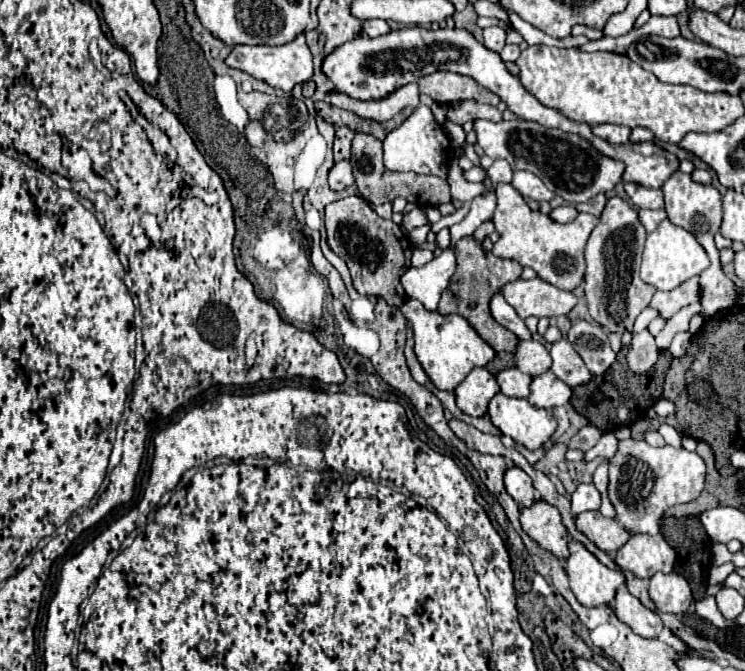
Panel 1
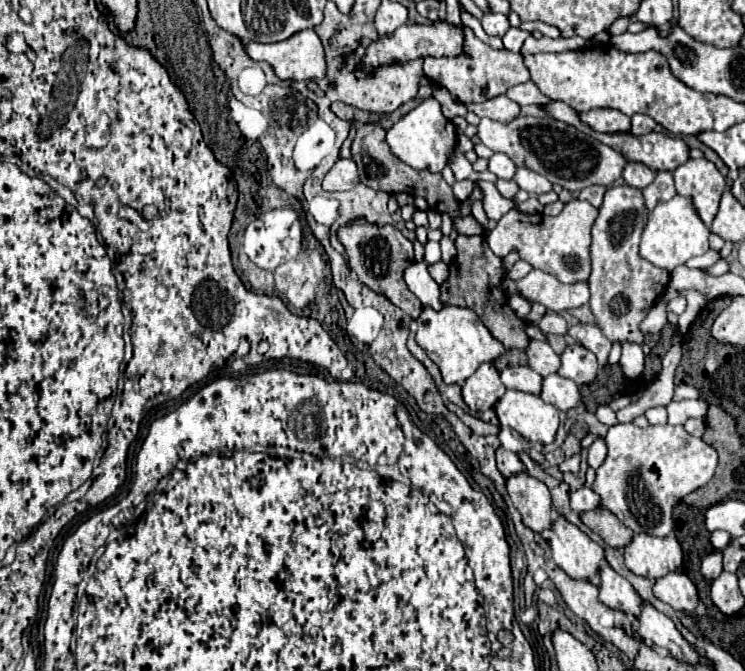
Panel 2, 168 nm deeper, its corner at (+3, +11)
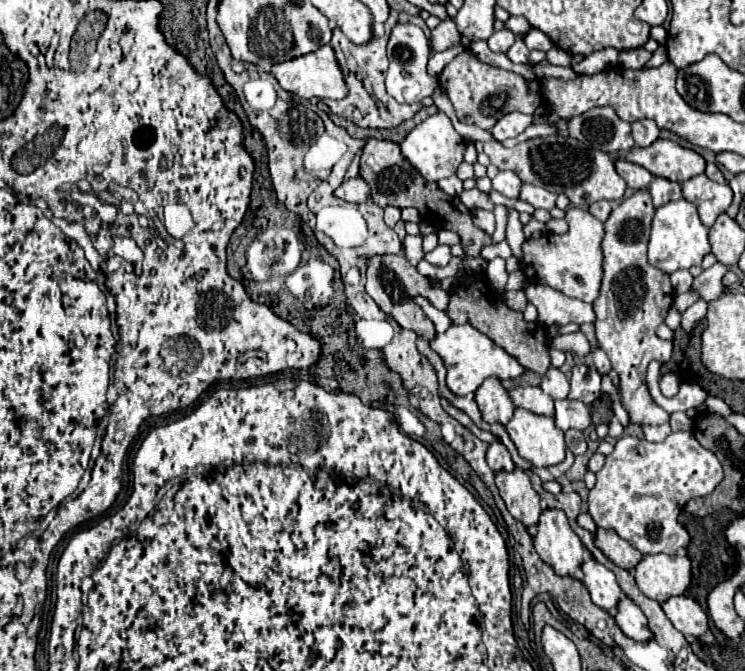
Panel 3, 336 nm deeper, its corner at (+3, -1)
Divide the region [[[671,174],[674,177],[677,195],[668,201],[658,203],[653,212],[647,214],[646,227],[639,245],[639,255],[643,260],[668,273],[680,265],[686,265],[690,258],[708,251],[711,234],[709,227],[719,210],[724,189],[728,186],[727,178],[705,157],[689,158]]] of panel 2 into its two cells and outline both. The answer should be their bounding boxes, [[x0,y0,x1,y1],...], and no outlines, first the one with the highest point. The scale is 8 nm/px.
[[671,158,727,227],[639,195,709,272]]

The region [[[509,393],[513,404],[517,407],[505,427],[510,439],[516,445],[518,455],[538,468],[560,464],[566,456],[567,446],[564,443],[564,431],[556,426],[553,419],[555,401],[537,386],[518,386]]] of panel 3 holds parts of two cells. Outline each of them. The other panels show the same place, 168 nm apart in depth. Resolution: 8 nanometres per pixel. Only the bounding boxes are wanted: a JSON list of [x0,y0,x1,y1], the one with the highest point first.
[[509,386,555,416],[505,407,567,467]]

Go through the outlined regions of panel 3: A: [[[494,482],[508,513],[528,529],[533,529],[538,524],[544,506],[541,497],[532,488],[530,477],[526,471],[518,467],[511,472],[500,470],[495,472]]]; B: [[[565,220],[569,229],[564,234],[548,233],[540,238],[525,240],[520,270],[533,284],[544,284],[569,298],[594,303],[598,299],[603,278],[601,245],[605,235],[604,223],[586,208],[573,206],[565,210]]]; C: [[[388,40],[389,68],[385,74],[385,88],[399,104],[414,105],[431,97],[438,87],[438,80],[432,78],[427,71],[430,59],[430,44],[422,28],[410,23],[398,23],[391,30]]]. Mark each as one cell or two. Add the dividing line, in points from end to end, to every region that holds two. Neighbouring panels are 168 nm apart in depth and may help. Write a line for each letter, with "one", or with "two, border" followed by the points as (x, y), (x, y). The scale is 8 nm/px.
A: one
B: one
C: one

